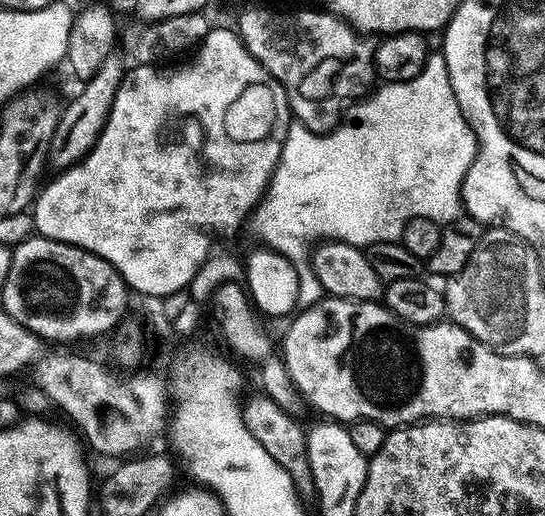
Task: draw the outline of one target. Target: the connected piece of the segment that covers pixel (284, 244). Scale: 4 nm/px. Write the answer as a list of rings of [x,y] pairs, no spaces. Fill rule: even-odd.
[[[431,53],[428,54],[427,60],[425,61],[425,65],[421,69],[421,73],[417,73],[417,77],[413,77],[409,81],[401,81],[400,83],[383,83],[379,85],[379,88],[376,86],[374,90],[370,92],[366,97],[360,98],[358,101],[352,102],[349,107],[349,115],[351,111],[351,123],[346,123],[346,121],[340,122],[338,126],[334,129],[326,132],[320,133],[317,131],[310,131],[308,127],[304,127],[302,123],[295,121],[292,122],[291,126],[287,129],[287,136],[285,137],[285,141],[283,142],[283,148],[281,149],[281,157],[277,161],[277,165],[275,166],[274,173],[271,174],[271,184],[267,187],[267,193],[263,196],[263,202],[259,204],[258,207],[255,208],[253,212],[253,224],[255,223],[255,231],[260,235],[261,238],[264,239],[266,246],[270,248],[270,250],[277,252],[278,255],[284,255],[290,263],[295,265],[297,269],[297,277],[299,278],[299,303],[303,305],[310,305],[313,303],[318,303],[321,298],[321,288],[319,286],[319,282],[317,281],[314,274],[311,272],[311,268],[309,266],[308,260],[306,257],[309,253],[309,246],[307,247],[307,243],[314,244],[316,241],[334,241],[337,243],[348,243],[349,245],[353,245],[354,247],[360,249],[366,249],[368,247],[372,247],[374,243],[393,243],[403,238],[403,230],[405,229],[405,225],[409,221],[413,221],[413,217],[429,217],[433,221],[437,221],[441,225],[446,225],[454,221],[454,219],[459,218],[461,212],[464,210],[463,205],[463,182],[465,181],[465,177],[469,173],[469,165],[475,159],[475,153],[477,150],[477,144],[475,142],[475,134],[473,133],[473,129],[471,126],[467,124],[467,119],[461,113],[461,105],[457,105],[457,97],[453,93],[453,85],[449,81],[449,69],[447,68],[447,62],[445,61],[445,57],[441,53]]]

